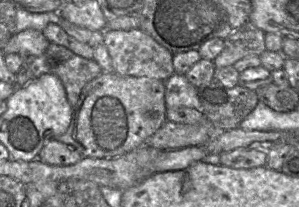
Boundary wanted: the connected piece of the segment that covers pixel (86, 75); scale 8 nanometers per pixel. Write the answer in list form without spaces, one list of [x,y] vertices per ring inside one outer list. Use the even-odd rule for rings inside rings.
[[[49,43],[40,56],[24,58],[16,73],[16,85],[24,87],[44,74],[56,75],[61,80],[68,103],[73,107],[83,87],[102,74],[102,69],[94,59],[83,58],[62,45]]]

